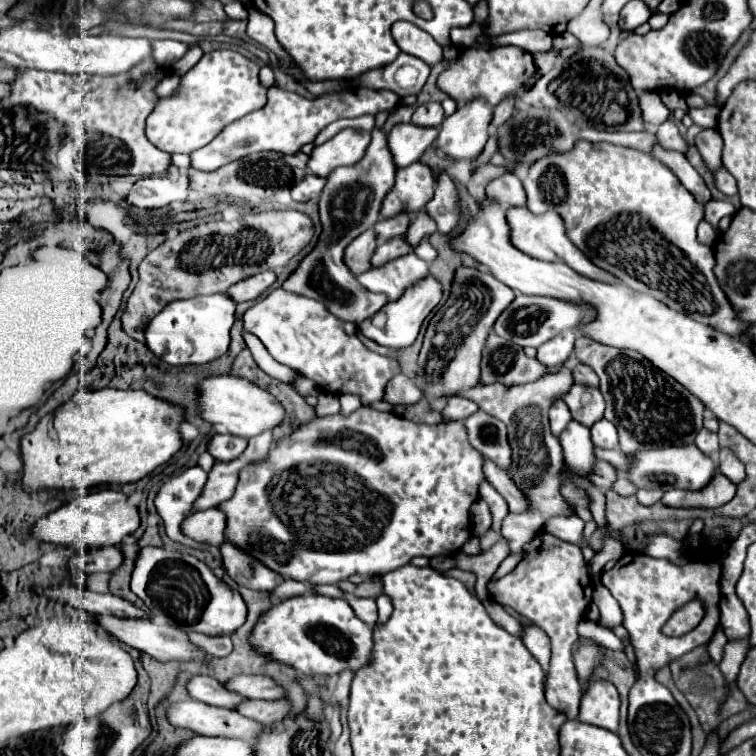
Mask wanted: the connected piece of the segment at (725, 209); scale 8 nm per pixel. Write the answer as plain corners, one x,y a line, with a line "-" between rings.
710,200
704,208
706,208
704,220
710,222
712,228
714,228
714,232
716,232
716,236
720,236
722,232
720,232
720,228
718,228
718,222
720,222
720,218
732,216
732,214
736,212
734,204
730,204
730,202
726,202
726,200

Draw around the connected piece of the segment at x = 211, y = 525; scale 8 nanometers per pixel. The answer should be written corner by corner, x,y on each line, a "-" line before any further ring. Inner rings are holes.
210,508
204,512
198,512
184,520
180,530
184,536
208,544
210,548
220,548
224,542
224,528
226,528
226,516
218,508

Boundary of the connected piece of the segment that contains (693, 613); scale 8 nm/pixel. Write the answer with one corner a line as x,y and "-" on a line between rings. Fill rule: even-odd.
690,600
688,604
684,604
680,610
676,610
672,614
672,618
664,624
662,632
666,636
686,634
686,632
694,630
702,618
704,618
704,602
702,600

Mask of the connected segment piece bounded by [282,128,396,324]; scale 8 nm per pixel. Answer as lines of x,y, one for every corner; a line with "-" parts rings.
376,128
372,132
372,142
366,150
366,156
358,164
338,168
326,178
326,186
318,202
322,236
318,238
316,248
302,258
298,268
282,284
284,290
320,300
336,318
354,324
374,316
388,302
388,296
368,292
364,286
360,286
356,276
344,264
344,250
358,234
372,228
380,220
380,204
388,190
394,186
394,174
396,166
388,154
386,134

